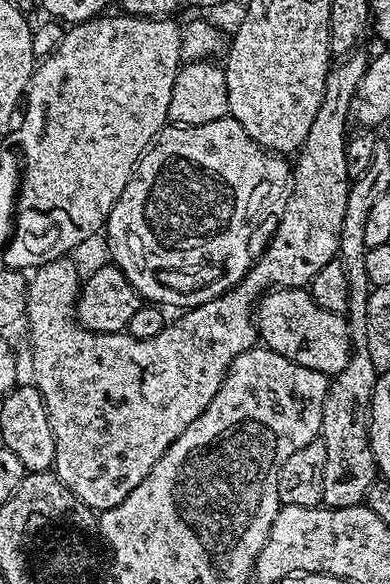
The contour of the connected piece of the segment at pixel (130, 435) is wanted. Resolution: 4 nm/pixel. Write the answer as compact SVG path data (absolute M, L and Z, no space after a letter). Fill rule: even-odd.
M351 52L341 60L335 61L330 67L326 83L324 84L324 100L320 100L320 109L316 111L316 120L312 120L312 128L308 132L308 140L304 140L301 150L297 151L296 159L292 166L292 181L288 187L289 194L287 196L286 207L282 209L281 218L278 222L278 227L275 228L271 240L266 245L266 249L259 255L257 261L251 265L251 268L242 281L234 287L233 290L228 290L226 293L213 298L211 302L205 302L199 306L189 307L178 319L171 321L164 327L159 334L152 336L148 340L136 340L128 332L119 332L116 334L96 334L92 330L85 330L83 326L79 326L76 317L76 298L73 293L80 286L80 274L78 278L77 261L71 260L69 257L52 260L50 263L44 263L35 269L29 275L28 285L26 288L26 313L24 315L24 323L30 329L30 362L34 365L33 385L38 387L38 391L42 393L42 399L46 405L48 412L48 420L52 428L52 436L56 444L56 452L54 453L53 473L58 475L59 480L66 485L74 493L75 498L79 498L86 506L90 507L95 512L103 510L111 510L120 505L125 498L130 495L132 488L136 488L144 480L144 476L148 476L148 472L152 472L152 468L156 464L156 460L160 460L160 456L164 456L164 452L176 439L184 432L184 428L188 428L188 424L192 424L192 420L196 420L204 412L204 408L208 408L208 404L212 404L212 396L216 396L216 392L220 388L220 384L226 379L226 373L230 370L232 360L236 360L236 356L240 356L245 350L251 349L256 342L256 322L252 317L252 311L255 309L259 298L268 290L275 288L306 288L309 287L313 277L329 262L335 261L339 257L339 246L341 244L341 226L344 224L344 208L348 204L348 192L352 179L348 174L348 164L346 163L346 145L348 141L348 133L346 134L346 126L350 122L350 105L352 104L352 96L356 92L356 84L360 84L360 76L364 76L366 71L367 55L358 54L359 52Z

